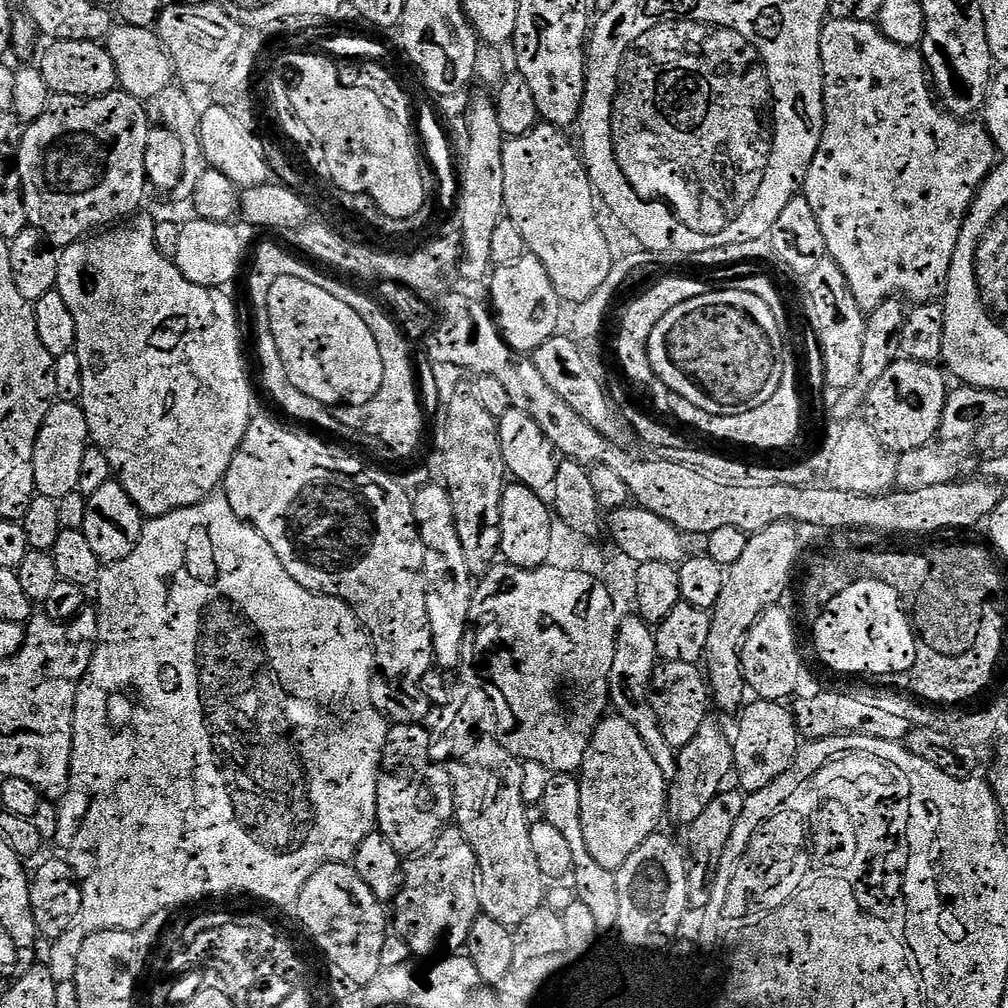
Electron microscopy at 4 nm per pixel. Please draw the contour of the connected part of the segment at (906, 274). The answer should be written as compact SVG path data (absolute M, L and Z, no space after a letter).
M829 19L820 35L820 61L824 71L824 123L820 133L820 145L808 168L802 194L809 200L817 222L825 234L827 255L839 265L846 286L851 289L864 310L874 309L883 300L896 297L907 298L909 301L912 299L912 302L939 301L948 286L950 262L954 258L964 220L968 217L968 209L972 207L972 201L980 191L980 185L998 163L996 144L983 123L965 122L961 117L953 116L941 107L930 87L923 55L916 48L904 48L901 44L886 39L875 23L866 20Z

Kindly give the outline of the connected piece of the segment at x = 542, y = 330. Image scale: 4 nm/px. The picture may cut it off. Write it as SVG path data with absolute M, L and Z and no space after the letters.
M531 254L525 257L525 260L520 260L517 264L504 264L497 270L496 277L492 280L492 302L490 301L500 334L509 347L519 354L535 352L538 346L542 346L551 336L561 331L560 307L562 307L562 301L550 282L550 274L546 274L538 257Z

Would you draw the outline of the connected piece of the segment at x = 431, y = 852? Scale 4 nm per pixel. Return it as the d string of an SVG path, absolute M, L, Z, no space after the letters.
M449 826L431 848L413 860L416 861L409 868L407 865L402 887L394 901L395 935L404 941L416 958L439 957L449 950L463 949L477 916L482 912L478 883L480 868L474 846L470 846L466 834L462 834L459 827Z

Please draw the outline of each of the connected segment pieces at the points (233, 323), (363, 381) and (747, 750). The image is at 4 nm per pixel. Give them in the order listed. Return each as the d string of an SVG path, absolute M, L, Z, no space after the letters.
M133 215L131 218L125 219L123 222L117 223L115 226L109 227L107 230L101 231L99 234L89 235L87 238L77 240L74 244L69 244L60 252L60 265L58 266L58 278L56 279L55 291L62 294L62 298L66 302L66 306L70 310L70 314L74 314L74 322L76 323L76 347L74 349L81 368L82 394L78 401L81 410L86 414L86 426L91 443L102 450L106 454L106 458L110 462L115 479L119 480L120 485L126 490L126 494L130 494L130 498L138 506L140 512L148 518L157 516L165 516L179 508L189 508L198 502L202 502L207 496L213 495L223 485L224 476L228 473L230 462L234 458L234 454L238 450L238 446L242 442L242 438L246 434L249 422L252 421L254 409L252 409L252 384L248 381L248 368L244 365L244 348L240 345L240 320L236 317L236 304L227 296L227 291L218 288L207 288L206 286L198 286L194 282L187 280L179 270L176 269L175 263L169 257L163 256L156 245L156 225L155 219L151 220L148 216Z
M279 276L267 290L269 298L271 329L277 342L278 353L286 366L291 382L303 394L329 406L351 406L370 402L382 386L382 354L378 352L378 342L366 322L334 294L326 294L322 286L302 282L302 278Z
M759 698L753 701L752 705L749 703L739 713L740 725L736 728L736 738L734 737L732 745L734 776L740 779L739 787L748 794L770 786L770 782L786 774L802 747L802 737L796 726L795 715L789 709L787 712L783 703Z

